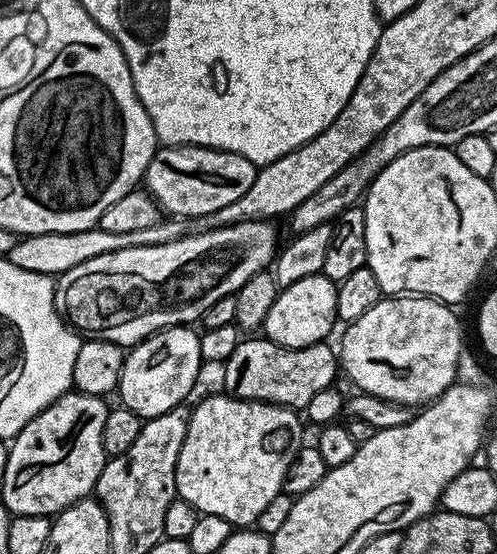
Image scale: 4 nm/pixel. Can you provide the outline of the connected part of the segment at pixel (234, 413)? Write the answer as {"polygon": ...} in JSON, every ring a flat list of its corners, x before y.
{"polygon":[[225,393,210,395,203,403,193,404,188,433,176,461,177,498,188,501,203,515,224,517,224,521,238,529,257,524,260,513,268,509,272,497,283,494,288,465,292,465,296,453,304,445,303,420,300,415,298,420,298,415,297,410,277,407,275,403,257,403]]}

